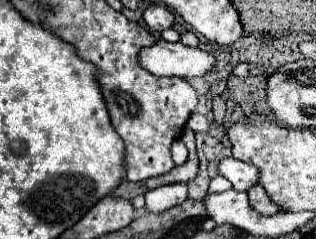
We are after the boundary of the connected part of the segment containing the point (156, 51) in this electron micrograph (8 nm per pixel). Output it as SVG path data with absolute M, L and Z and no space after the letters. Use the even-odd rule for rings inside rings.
M157 39L153 45L143 47L139 51L139 65L145 71L155 73L157 77L189 79L189 77L201 77L207 71L211 71L215 59L213 55L197 47L193 49L181 43L169 43L165 39Z

